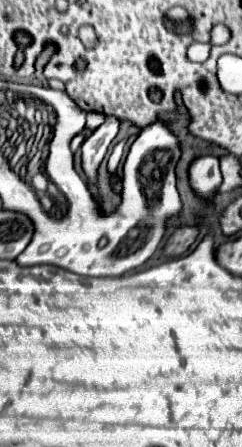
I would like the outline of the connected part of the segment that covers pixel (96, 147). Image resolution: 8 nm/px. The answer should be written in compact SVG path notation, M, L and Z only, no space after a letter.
M106 117L106 121L82 143L82 167L84 167L84 173L90 181L90 191L92 191L94 199L98 199L98 191L94 187L96 169L98 169L100 161L104 159L108 145L116 137L118 127L120 127L120 121L116 117Z

